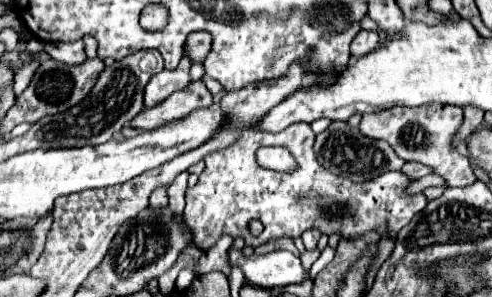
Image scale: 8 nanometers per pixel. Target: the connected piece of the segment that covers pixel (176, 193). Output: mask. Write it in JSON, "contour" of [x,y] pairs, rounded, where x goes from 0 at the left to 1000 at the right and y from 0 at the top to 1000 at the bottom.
{"contour":[[[382,576],[370,579],[358,606],[354,606],[354,620],[346,620],[341,626],[341,673],[346,673],[346,707],[362,727],[362,721],[370,721],[370,707],[374,707],[374,646],[378,646],[378,606],[382,606],[386,582]]]}

